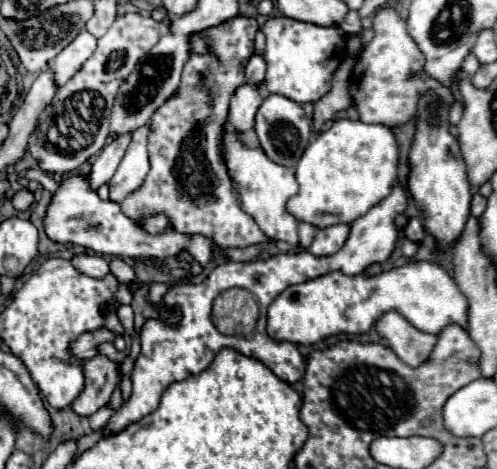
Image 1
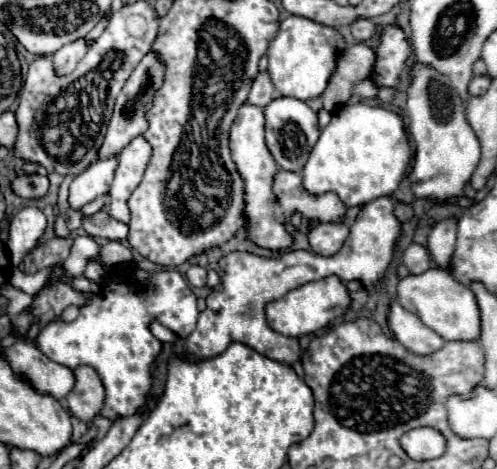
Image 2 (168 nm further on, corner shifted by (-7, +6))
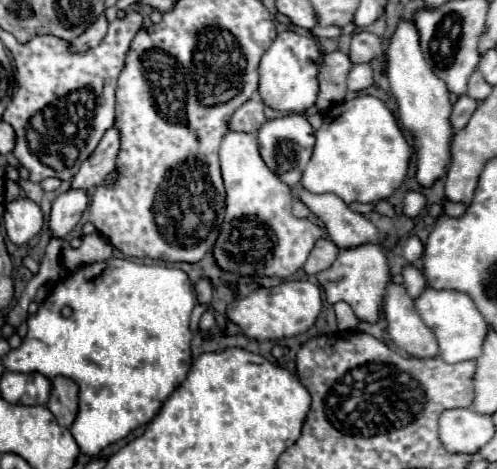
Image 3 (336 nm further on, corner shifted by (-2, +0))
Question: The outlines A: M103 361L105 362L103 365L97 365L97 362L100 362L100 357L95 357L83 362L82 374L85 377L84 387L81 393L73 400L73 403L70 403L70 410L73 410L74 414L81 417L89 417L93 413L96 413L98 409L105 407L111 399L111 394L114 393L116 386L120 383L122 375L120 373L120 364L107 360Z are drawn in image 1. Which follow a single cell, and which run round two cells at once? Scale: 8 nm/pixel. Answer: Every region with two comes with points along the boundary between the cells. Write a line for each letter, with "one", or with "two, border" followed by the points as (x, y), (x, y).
A: one

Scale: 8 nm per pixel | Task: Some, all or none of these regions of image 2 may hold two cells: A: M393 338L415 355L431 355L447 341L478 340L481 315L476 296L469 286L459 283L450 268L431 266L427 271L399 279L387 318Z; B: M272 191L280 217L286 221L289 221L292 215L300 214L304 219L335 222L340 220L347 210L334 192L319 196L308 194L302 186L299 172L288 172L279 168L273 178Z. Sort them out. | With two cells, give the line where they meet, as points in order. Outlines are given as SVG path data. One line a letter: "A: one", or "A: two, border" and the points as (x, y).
A: two, border (395, 297), (406, 309), (413, 312), (446, 342)
B: one

